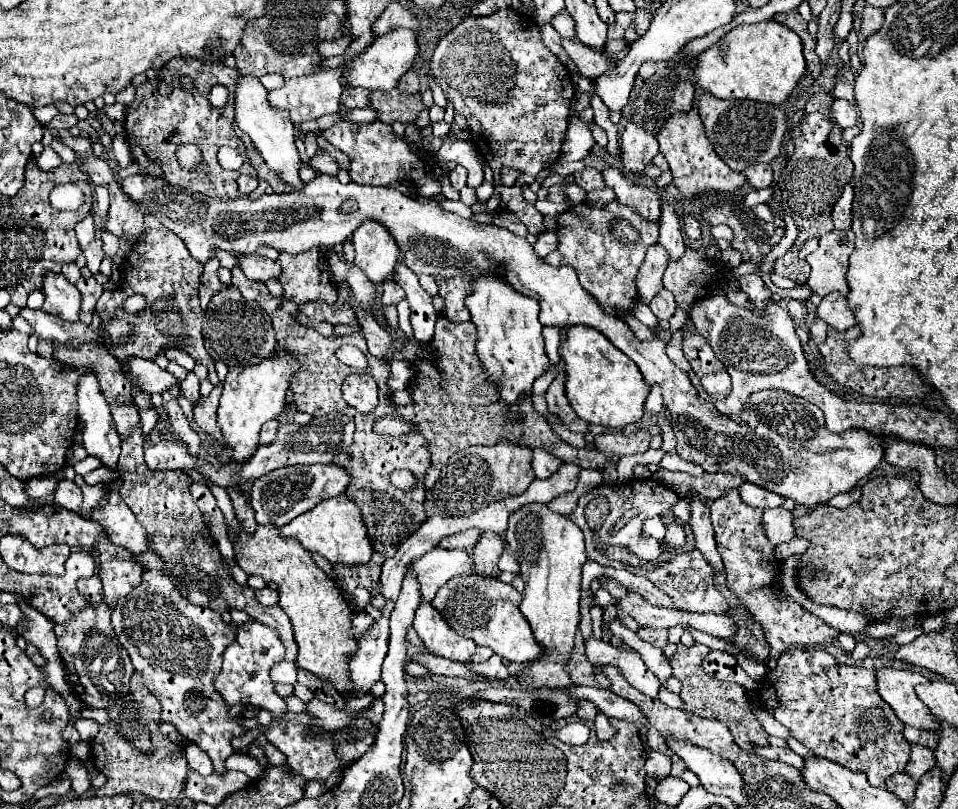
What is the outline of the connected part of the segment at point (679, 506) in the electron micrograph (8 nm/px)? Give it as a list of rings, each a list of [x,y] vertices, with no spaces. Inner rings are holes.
[[[680,497],[678,501],[676,501],[676,505],[674,505],[674,515],[680,519],[680,521],[688,521],[690,519],[690,505],[688,505],[688,501],[684,499],[684,497]]]

